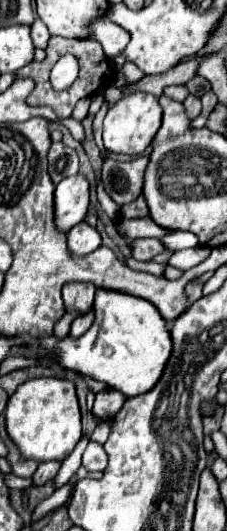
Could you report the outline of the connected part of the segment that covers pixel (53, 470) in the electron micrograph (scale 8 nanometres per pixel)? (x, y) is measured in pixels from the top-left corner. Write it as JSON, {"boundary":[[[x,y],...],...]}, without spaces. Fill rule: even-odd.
{"boundary":[[[58,461],[40,463],[38,469],[36,469],[36,473],[32,475],[32,483],[34,483],[34,487],[42,487],[42,485],[46,485],[48,481],[52,481],[52,479],[56,477],[58,469],[60,469],[60,463],[58,463]]]}

